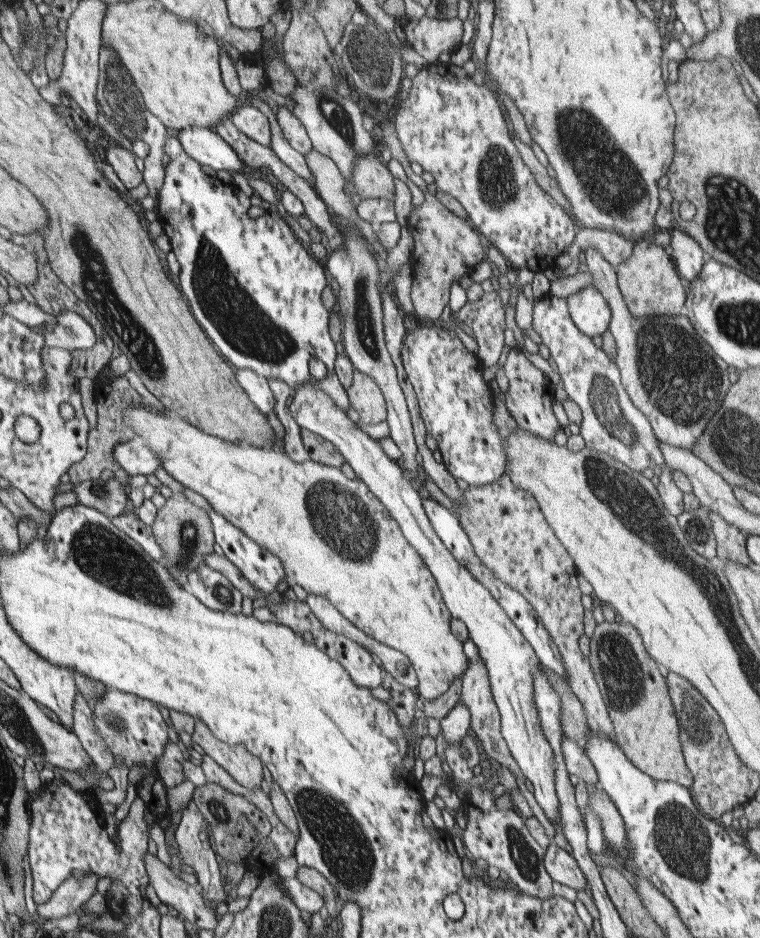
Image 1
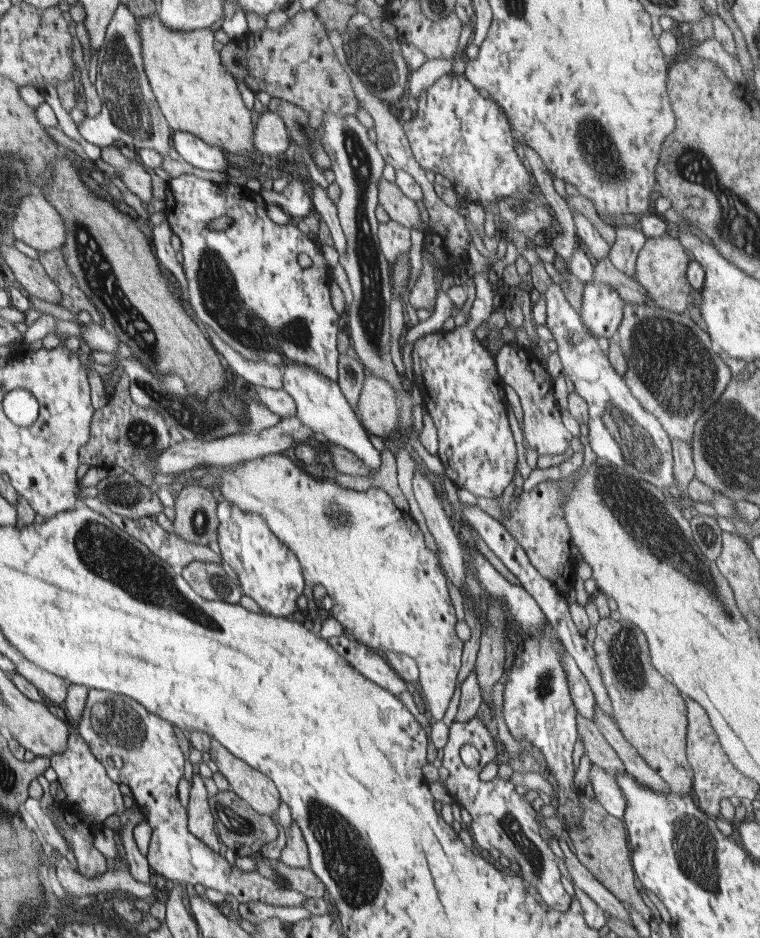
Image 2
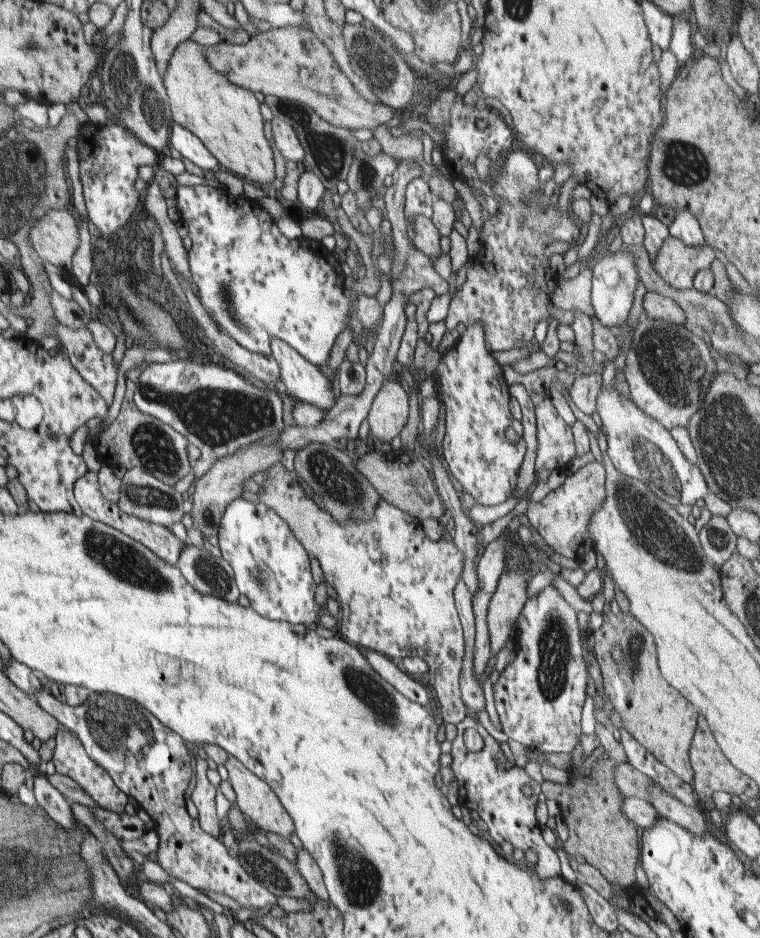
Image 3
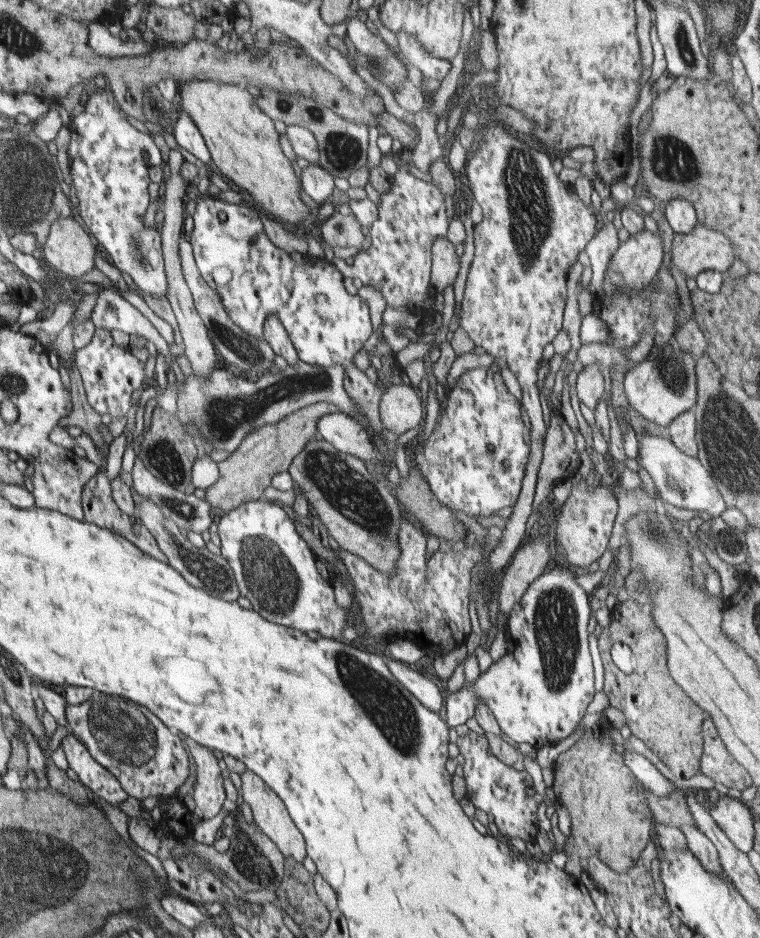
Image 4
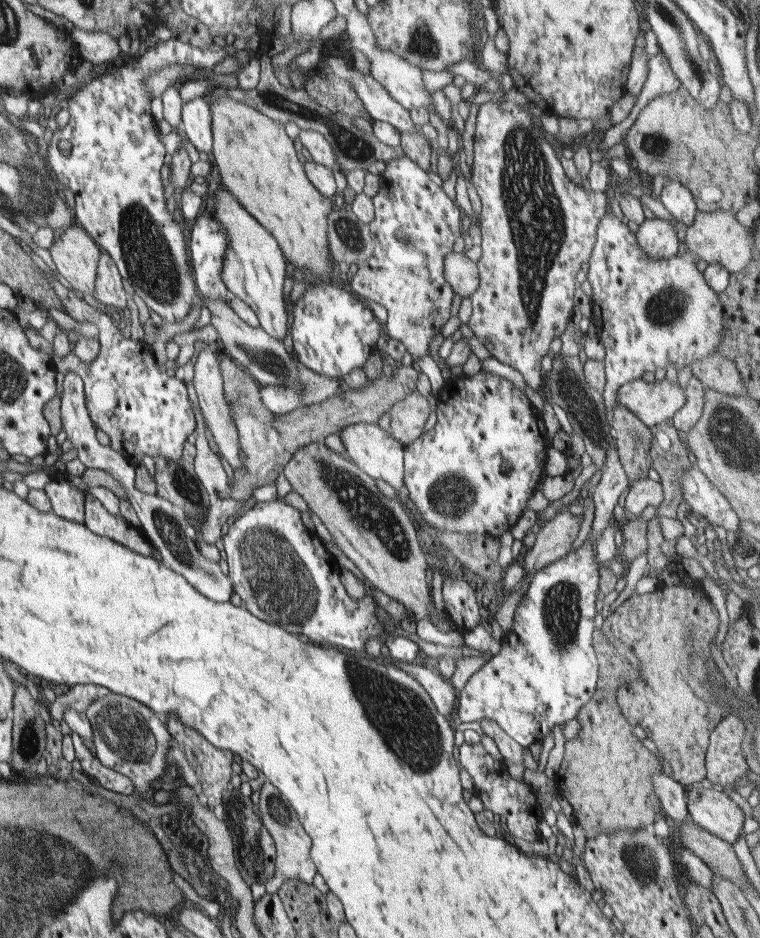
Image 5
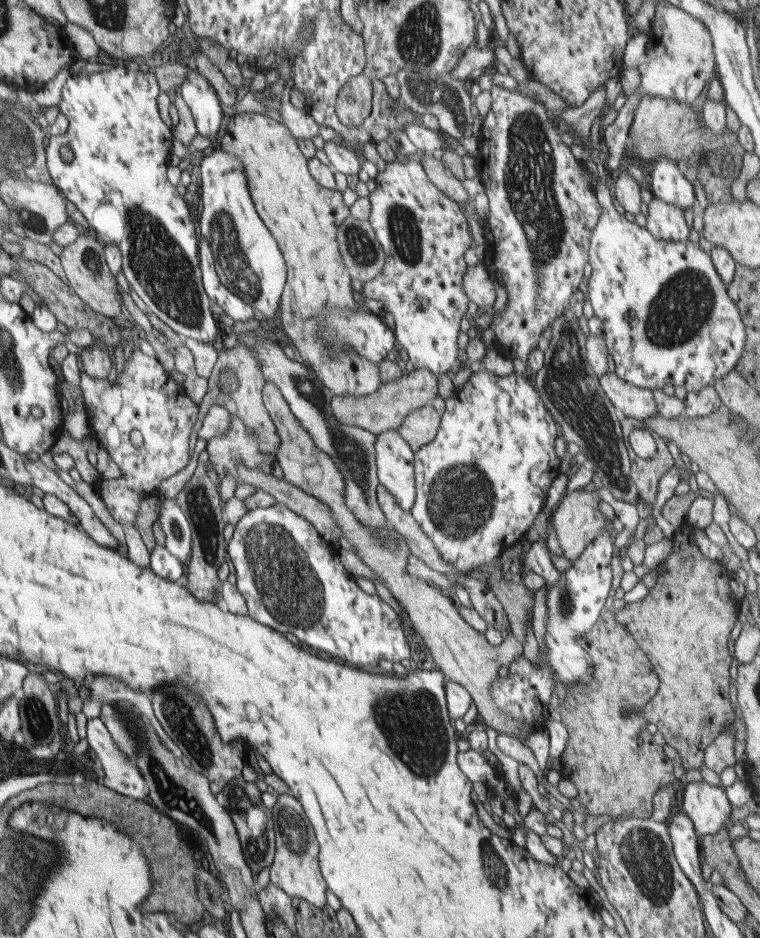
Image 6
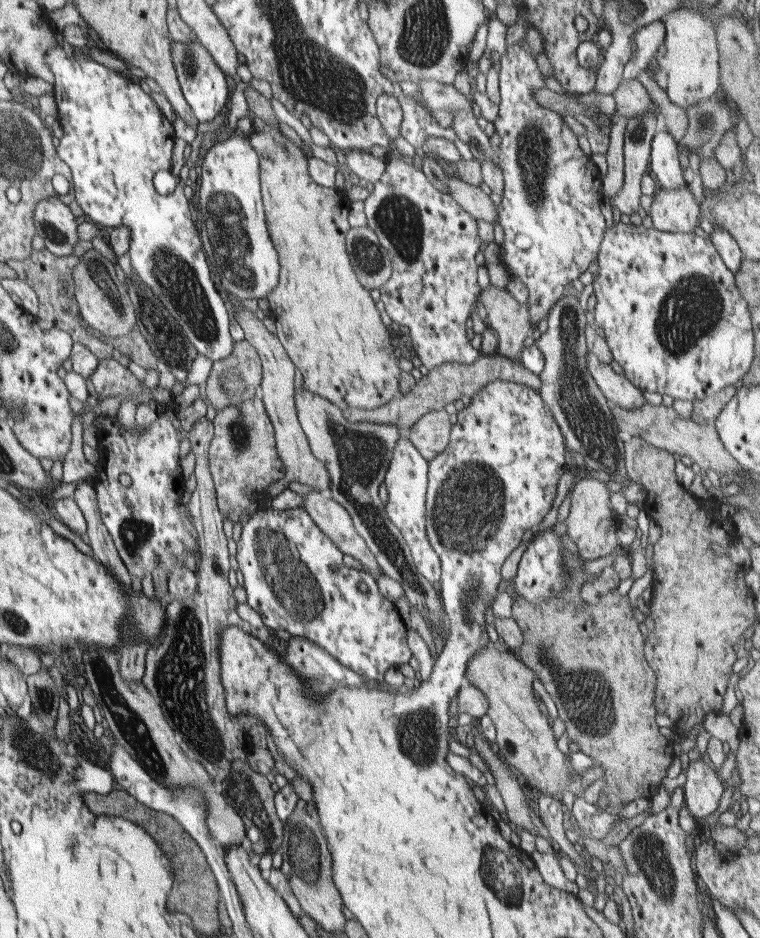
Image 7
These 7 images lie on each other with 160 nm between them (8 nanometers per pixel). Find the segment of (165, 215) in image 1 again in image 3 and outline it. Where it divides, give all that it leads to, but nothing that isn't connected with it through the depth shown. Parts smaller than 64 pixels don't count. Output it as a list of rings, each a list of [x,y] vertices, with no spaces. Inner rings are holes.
[[[195,185],[195,186],[181,186],[177,187],[176,198],[178,199],[178,212],[180,219],[188,224],[188,236],[192,240],[192,247],[188,251],[189,267],[193,283],[197,286],[199,292],[200,302],[205,306],[208,314],[214,318],[214,322],[219,326],[225,328],[225,332],[230,335],[240,346],[247,348],[250,352],[271,355],[270,339],[278,337],[284,339],[293,349],[296,349],[308,362],[316,366],[324,364],[332,349],[335,347],[338,335],[343,331],[345,326],[352,326],[353,331],[356,333],[366,333],[361,320],[357,317],[357,300],[353,301],[350,297],[344,294],[343,281],[345,275],[341,269],[342,261],[336,260],[333,252],[330,252],[322,242],[316,239],[310,239],[301,236],[299,240],[288,240],[286,236],[280,233],[276,222],[268,215],[260,206],[257,201],[252,200],[247,196],[235,196],[228,189],[217,189],[209,185]]]

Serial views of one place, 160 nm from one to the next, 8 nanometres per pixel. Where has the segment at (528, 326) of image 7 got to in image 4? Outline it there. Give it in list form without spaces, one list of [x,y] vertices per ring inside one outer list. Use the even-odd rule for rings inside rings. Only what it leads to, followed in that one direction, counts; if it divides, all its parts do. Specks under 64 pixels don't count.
[[[438,237],[432,245],[431,286],[436,291],[453,286],[460,272],[460,256],[447,238]]]

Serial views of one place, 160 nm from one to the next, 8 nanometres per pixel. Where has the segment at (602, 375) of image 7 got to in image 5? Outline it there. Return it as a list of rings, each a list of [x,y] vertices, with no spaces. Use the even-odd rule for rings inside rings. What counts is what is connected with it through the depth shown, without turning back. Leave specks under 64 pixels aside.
[[[632,380],[618,387],[617,404],[633,412],[646,427],[665,424],[686,402],[686,393],[678,383],[663,381],[648,383]]]

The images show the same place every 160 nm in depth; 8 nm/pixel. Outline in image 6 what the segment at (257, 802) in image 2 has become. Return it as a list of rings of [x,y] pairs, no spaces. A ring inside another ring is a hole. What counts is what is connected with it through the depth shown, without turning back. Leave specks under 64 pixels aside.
[[[284,793],[270,810],[275,824],[275,857],[270,867],[270,883],[279,886],[291,897],[306,899],[318,909],[324,908],[327,904],[327,882],[319,867],[319,842],[303,806],[294,795]]]

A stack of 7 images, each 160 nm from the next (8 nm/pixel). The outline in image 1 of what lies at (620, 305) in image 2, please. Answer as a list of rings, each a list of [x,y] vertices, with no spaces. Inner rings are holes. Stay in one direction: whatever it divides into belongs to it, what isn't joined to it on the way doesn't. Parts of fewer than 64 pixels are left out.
[[[587,286],[566,300],[571,319],[586,336],[600,336],[609,329],[611,308],[594,286]]]

